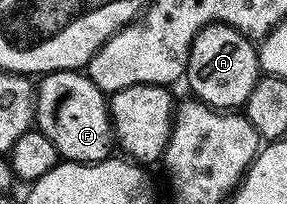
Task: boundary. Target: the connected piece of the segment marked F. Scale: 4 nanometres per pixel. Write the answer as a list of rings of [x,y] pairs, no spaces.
[[[59,69],[57,73],[46,73],[39,78],[35,86],[36,91],[36,116],[35,128],[54,143],[61,158],[65,161],[78,161],[81,163],[95,163],[106,161],[114,153],[114,134],[112,132],[112,114],[110,101],[106,94],[88,78],[87,72],[74,69]]]

